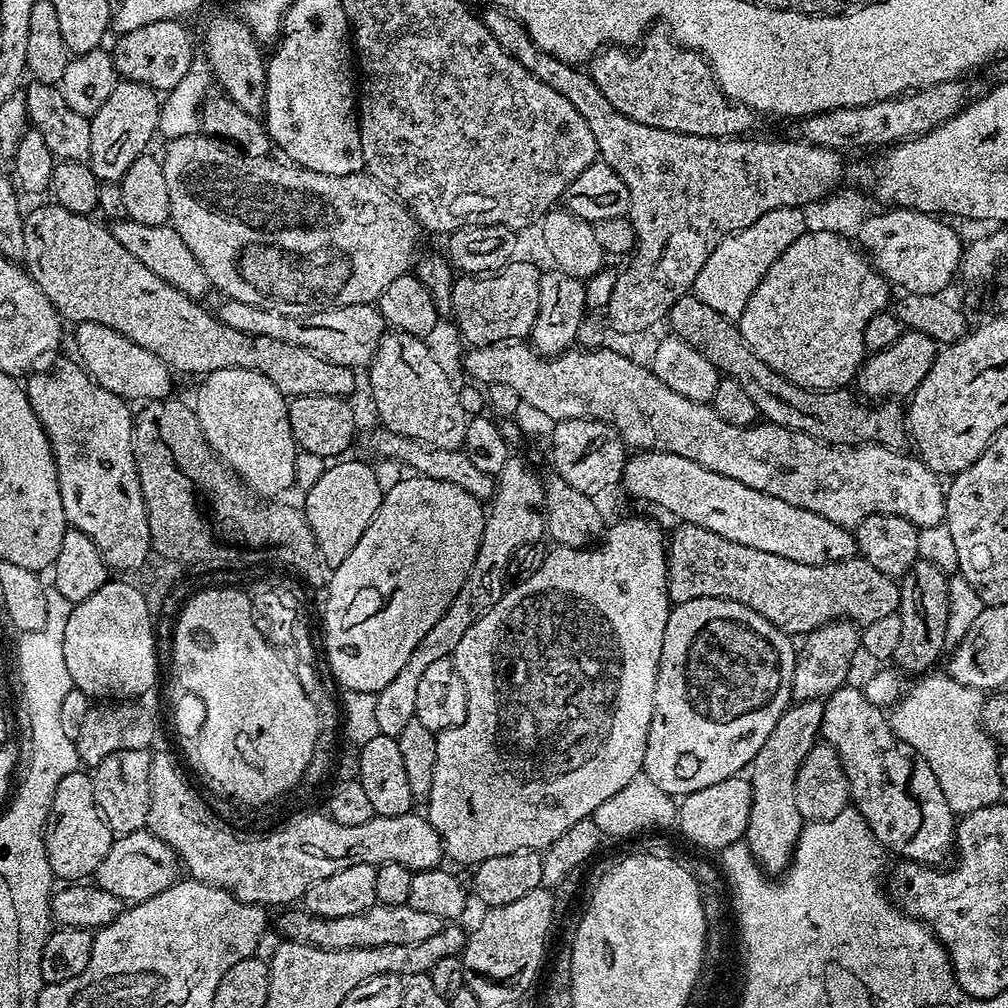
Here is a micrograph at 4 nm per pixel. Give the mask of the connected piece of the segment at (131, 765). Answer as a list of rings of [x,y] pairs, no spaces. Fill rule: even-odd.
[[[127,748],[107,756],[91,773],[94,802],[116,836],[139,832],[148,823],[151,765],[152,752],[148,748]]]

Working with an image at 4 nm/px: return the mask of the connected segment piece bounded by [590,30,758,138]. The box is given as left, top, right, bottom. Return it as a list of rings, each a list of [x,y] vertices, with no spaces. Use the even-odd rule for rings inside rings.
[[[649,31],[635,50],[608,46],[592,57],[590,75],[598,90],[606,94],[610,106],[626,114],[626,118],[634,118],[634,122],[658,126],[658,130],[721,138],[740,138],[751,133],[748,131],[755,126],[757,113],[728,99],[699,52],[676,43],[667,31],[656,31]]]

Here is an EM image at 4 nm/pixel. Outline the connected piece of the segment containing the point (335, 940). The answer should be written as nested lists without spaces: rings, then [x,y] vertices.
[[[372,904],[358,914],[346,914],[344,918],[322,918],[297,910],[284,910],[276,928],[281,937],[299,944],[312,944],[326,950],[348,950],[366,946],[408,946],[424,942],[440,932],[442,922],[435,914],[426,914],[423,910],[414,910],[409,904]]]

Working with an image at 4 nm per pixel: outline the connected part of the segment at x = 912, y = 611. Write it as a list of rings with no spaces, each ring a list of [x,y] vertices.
[[[921,558],[899,581],[900,607],[898,614],[902,618],[902,638],[898,641],[894,664],[901,673],[927,673],[929,671],[927,668],[940,655],[942,655],[941,657],[945,655],[948,644],[946,618],[950,614],[950,606],[948,605],[949,579],[949,573],[944,573],[934,561]]]

